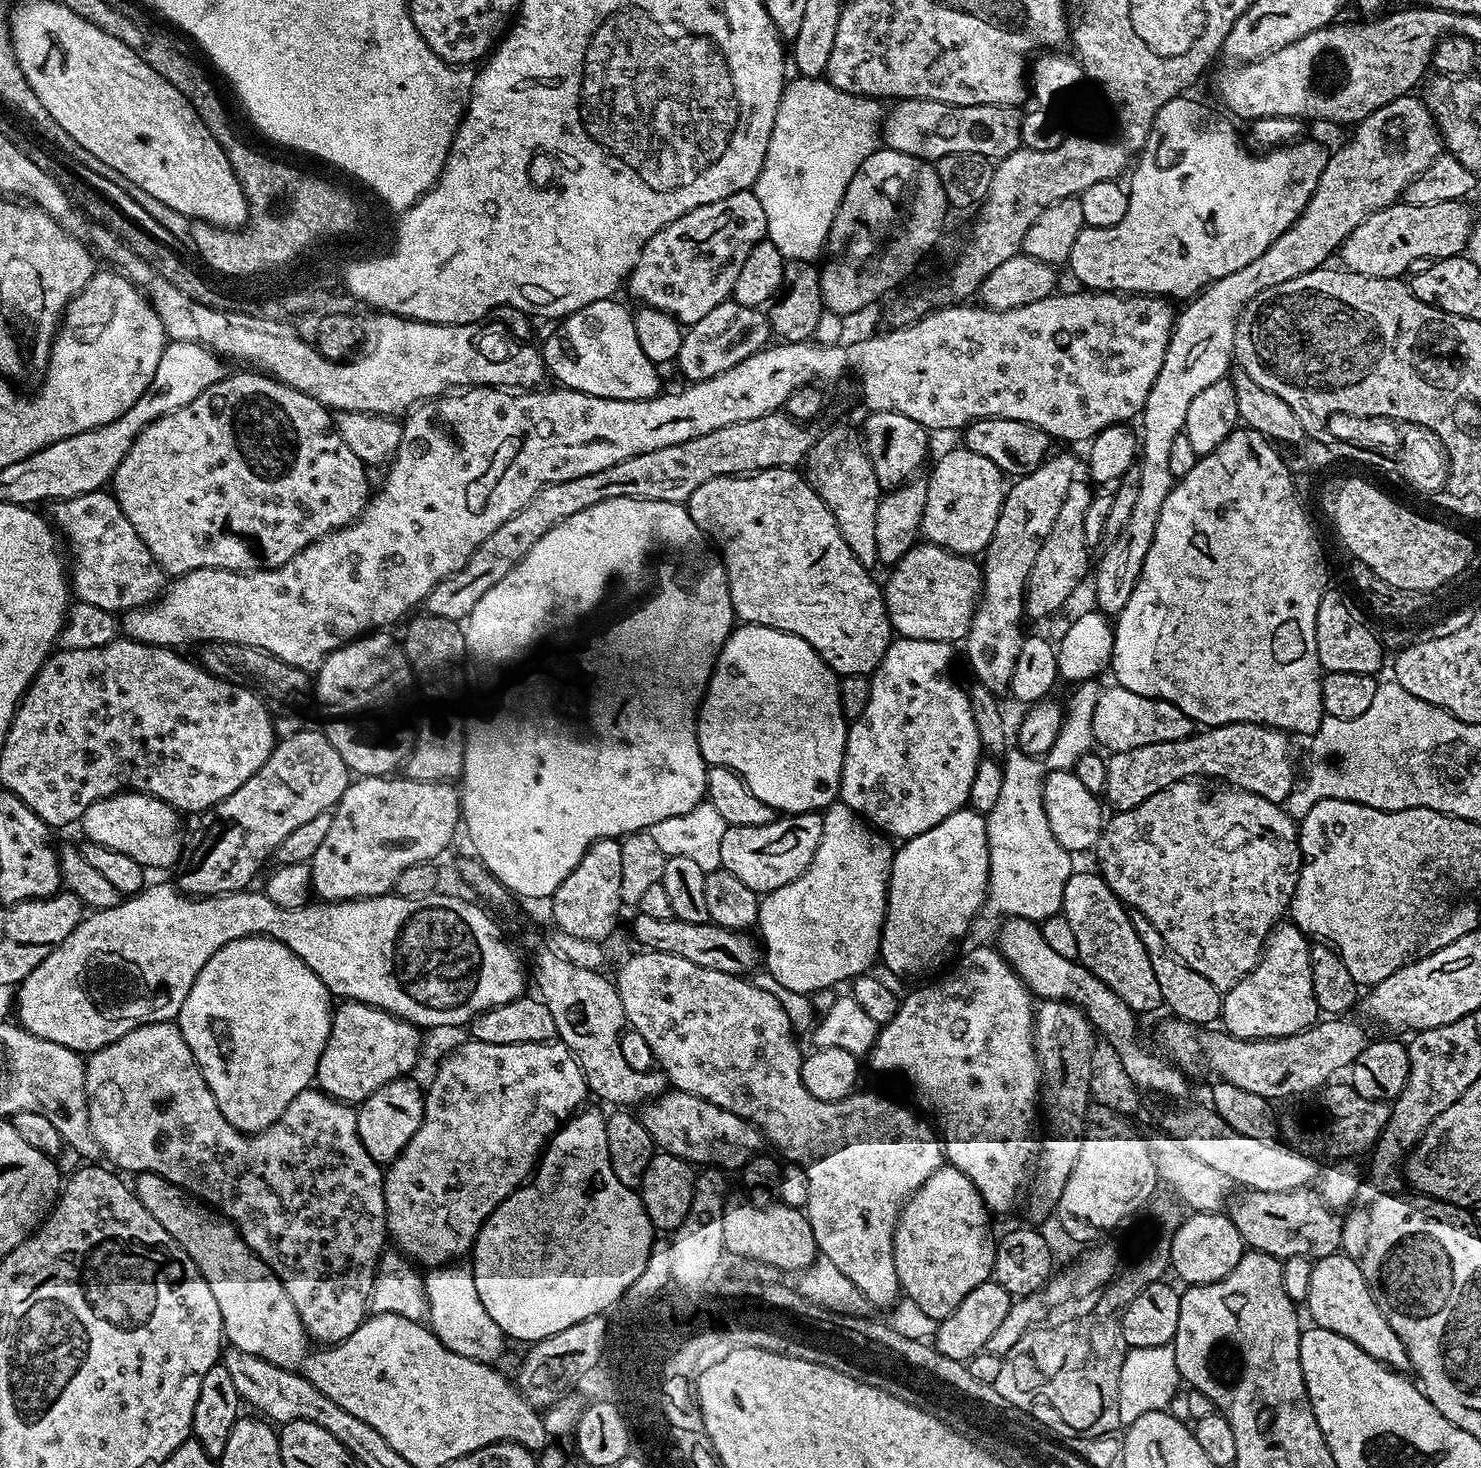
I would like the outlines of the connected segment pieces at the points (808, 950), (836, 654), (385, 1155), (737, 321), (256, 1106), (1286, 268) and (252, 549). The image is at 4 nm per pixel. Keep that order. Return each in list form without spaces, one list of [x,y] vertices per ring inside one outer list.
[[[837,802],[824,809],[822,815],[824,818],[822,842],[818,842],[818,850],[814,850],[814,858],[810,862],[810,866],[806,866],[806,870],[801,876],[794,878],[794,882],[786,882],[786,886],[778,886],[778,890],[763,893],[760,896],[760,909],[756,919],[758,929],[760,928],[761,937],[759,936],[759,939],[762,941],[762,960],[766,965],[766,971],[775,980],[782,982],[782,986],[786,986],[788,990],[809,994],[817,994],[816,992],[822,991],[823,988],[832,988],[835,984],[842,983],[843,980],[848,982],[857,976],[865,975],[871,969],[868,967],[874,962],[877,963],[880,955],[880,932],[884,929],[884,915],[888,909],[888,879],[892,873],[894,855],[893,845],[888,845],[889,841],[877,829],[869,826],[861,817],[857,816],[854,810],[850,810],[850,806]]]
[[[767,468],[761,472],[753,472],[747,476],[719,476],[710,478],[710,482],[702,482],[694,494],[686,501],[686,507],[690,518],[704,533],[705,537],[714,545],[715,551],[721,560],[724,561],[724,573],[728,579],[730,590],[730,602],[732,611],[743,623],[761,624],[777,628],[783,632],[792,632],[798,638],[810,642],[810,646],[818,655],[828,663],[829,668],[841,677],[846,676],[868,676],[876,671],[880,665],[880,659],[886,654],[890,641],[893,639],[892,623],[888,621],[888,611],[884,605],[884,594],[879,583],[872,581],[872,576],[867,567],[854,558],[850,546],[846,546],[846,538],[836,525],[834,514],[822,502],[822,498],[815,492],[803,475],[791,468]]]
[[[401,1078],[386,1082],[370,1098],[361,1100],[356,1108],[356,1125],[358,1126],[358,1138],[362,1138],[362,1146],[374,1158],[374,1162],[381,1166],[387,1166],[395,1160],[405,1146],[414,1138],[418,1126],[422,1126],[424,1117],[425,1091],[411,1078]]]
[[[723,300],[706,318],[691,325],[684,332],[684,341],[675,363],[680,364],[680,372],[685,381],[714,378],[714,374],[722,374],[722,370],[730,370],[730,366],[738,366],[742,358],[750,358],[750,354],[759,352],[773,339],[772,327],[768,325],[768,317],[759,308],[742,306],[737,300]]]
[[[269,936],[238,938],[234,942],[222,946],[222,950],[218,950],[218,954],[214,954],[214,958],[210,958],[210,962],[206,962],[206,966],[202,966],[198,978],[190,986],[190,994],[186,994],[186,1002],[182,1002],[182,1010],[178,1017],[180,1033],[183,1034],[185,1042],[190,1046],[200,1067],[200,1073],[206,1078],[206,1086],[210,1086],[210,1090],[218,1102],[218,1110],[222,1110],[226,1120],[237,1130],[249,1134],[266,1130],[271,1124],[278,1122],[278,1118],[282,1118],[286,1106],[290,1106],[290,1102],[294,1102],[294,1098],[298,1098],[298,1094],[302,1094],[302,1090],[306,1090],[315,1081],[316,1067],[322,1058],[322,1050],[326,1046],[328,1035],[332,1029],[334,1004],[331,1002],[333,1003],[328,987],[324,985],[322,978],[318,978],[318,974],[314,974],[314,970],[310,970],[310,966],[306,966],[306,962],[302,962],[302,958],[298,958],[298,954],[294,954],[294,950],[290,950],[280,940]]]
[[[1409,94],[1406,96],[1397,96],[1395,100],[1391,100],[1386,106],[1382,106],[1378,110],[1370,113],[1365,120],[1359,121],[1355,125],[1352,137],[1349,138],[1348,144],[1341,146],[1337,152],[1333,151],[1326,162],[1326,170],[1322,170],[1322,178],[1318,178],[1318,186],[1314,190],[1314,194],[1310,198],[1310,202],[1306,202],[1306,206],[1302,210],[1300,217],[1286,229],[1278,238],[1274,238],[1274,242],[1270,247],[1262,253],[1258,258],[1254,258],[1254,262],[1250,262],[1246,266],[1242,266],[1242,270],[1234,270],[1234,274],[1226,274],[1226,278],[1218,278],[1207,285],[1199,294],[1191,297],[1187,301],[1188,304],[1184,309],[1179,309],[1176,326],[1172,329],[1172,337],[1166,346],[1166,358],[1162,362],[1162,370],[1158,370],[1158,378],[1154,378],[1154,386],[1150,386],[1150,394],[1144,403],[1144,410],[1138,417],[1138,425],[1140,424],[1140,432],[1138,431],[1138,467],[1140,470],[1140,477],[1138,478],[1138,498],[1134,502],[1134,511],[1130,514],[1130,519],[1126,522],[1126,526],[1122,526],[1122,534],[1118,534],[1118,538],[1114,538],[1112,544],[1107,545],[1103,550],[1104,553],[1100,556],[1100,565],[1095,565],[1094,576],[1096,572],[1096,604],[1095,607],[1103,612],[1109,618],[1115,618],[1120,615],[1120,611],[1126,606],[1126,602],[1130,602],[1130,594],[1134,594],[1134,586],[1140,577],[1142,566],[1146,562],[1146,554],[1150,554],[1150,542],[1154,542],[1154,530],[1158,526],[1158,514],[1162,514],[1162,502],[1166,502],[1166,498],[1172,489],[1174,478],[1170,474],[1170,446],[1174,442],[1174,438],[1178,438],[1184,431],[1184,423],[1186,422],[1186,410],[1190,410],[1190,402],[1194,402],[1194,394],[1202,394],[1202,390],[1206,390],[1206,386],[1210,386],[1213,382],[1225,379],[1229,375],[1230,367],[1234,360],[1234,349],[1236,347],[1236,320],[1242,314],[1242,310],[1246,306],[1246,302],[1257,296],[1262,290],[1266,290],[1270,286],[1278,286],[1278,282],[1290,282],[1290,278],[1298,278],[1302,274],[1312,272],[1316,268],[1323,268],[1329,263],[1328,255],[1335,253],[1343,244],[1344,239],[1355,230],[1360,223],[1366,219],[1370,214],[1374,214],[1383,208],[1389,208],[1391,204],[1397,203],[1403,197],[1404,188],[1417,176],[1422,174],[1422,170],[1426,170],[1426,166],[1430,166],[1434,162],[1434,158],[1442,155],[1442,141],[1440,133],[1436,127],[1435,120],[1432,119],[1432,112],[1428,109],[1428,105],[1424,103],[1419,95]]]
[[[236,372],[233,376],[225,375],[216,380],[214,386],[202,390],[202,394],[198,394],[189,404],[165,416],[159,416],[157,420],[147,424],[136,436],[126,458],[118,462],[118,470],[114,470],[110,491],[115,496],[118,506],[122,506],[122,514],[130,518],[130,526],[138,530],[138,538],[146,542],[150,554],[154,554],[165,573],[179,574],[199,568],[229,568],[235,572],[255,570],[261,566],[276,568],[280,564],[285,564],[294,554],[301,552],[307,544],[313,544],[318,537],[331,532],[333,528],[341,528],[352,520],[359,520],[361,510],[368,505],[370,487],[368,488],[368,476],[364,473],[367,472],[366,466],[358,458],[358,454],[354,454],[354,450],[350,450],[350,446],[342,442],[342,438],[336,432],[333,413],[310,394],[292,387],[291,384],[285,384],[283,380],[278,380],[271,374],[260,372]]]

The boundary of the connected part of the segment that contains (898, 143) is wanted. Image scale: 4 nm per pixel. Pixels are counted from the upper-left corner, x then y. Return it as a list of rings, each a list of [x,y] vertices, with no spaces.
[[[898,100],[884,113],[882,144],[919,160],[935,162],[946,154],[982,154],[998,162],[1006,158],[1020,143],[1019,107],[1010,104],[958,106],[937,100]]]

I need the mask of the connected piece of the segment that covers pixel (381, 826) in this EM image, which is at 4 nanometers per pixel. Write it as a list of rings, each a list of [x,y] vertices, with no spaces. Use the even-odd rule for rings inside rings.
[[[361,776],[353,779],[332,812],[330,831],[322,838],[322,846],[314,850],[310,867],[312,892],[321,901],[361,900],[371,896],[387,896],[396,887],[398,874],[415,864],[435,861],[452,844],[456,827],[462,824],[460,793],[455,783],[447,780],[409,780]]]

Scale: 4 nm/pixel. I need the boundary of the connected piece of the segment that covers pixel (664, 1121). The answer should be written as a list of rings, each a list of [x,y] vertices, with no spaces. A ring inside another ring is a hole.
[[[665,1090],[647,1101],[638,1115],[657,1149],[687,1160],[693,1166],[740,1170],[750,1158],[761,1155],[763,1148],[760,1147],[766,1144],[759,1128],[738,1118],[738,1114],[730,1114],[730,1110],[722,1110],[722,1106],[714,1106],[714,1102],[706,1102],[694,1094]]]

